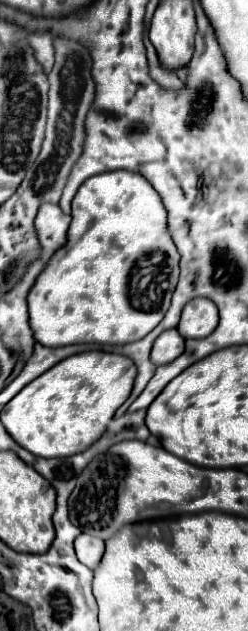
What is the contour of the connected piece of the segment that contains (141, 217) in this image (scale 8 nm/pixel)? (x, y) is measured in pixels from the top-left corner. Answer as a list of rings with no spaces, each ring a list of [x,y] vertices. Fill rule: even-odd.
[[[127,170],[103,172],[103,174],[97,174],[97,176],[91,176],[91,178],[87,178],[87,182],[83,182],[83,186],[77,190],[77,194],[73,198],[73,220],[71,220],[69,234],[67,234],[67,244],[49,260],[47,268],[39,274],[35,286],[29,292],[27,302],[29,302],[29,318],[31,318],[29,322],[31,322],[31,328],[33,328],[33,336],[43,346],[67,346],[67,344],[111,344],[111,346],[121,346],[121,344],[141,340],[163,320],[163,316],[169,308],[169,302],[171,302],[171,294],[177,286],[177,276],[179,276],[179,254],[177,254],[177,248],[175,248],[175,244],[171,242],[171,238],[167,234],[167,212],[163,208],[161,196],[155,192],[155,188],[141,174],[127,172]],[[153,252],[163,252],[165,260],[159,260],[159,266],[143,266],[143,270],[139,270],[141,258],[153,254]]]

